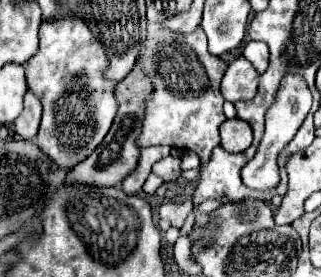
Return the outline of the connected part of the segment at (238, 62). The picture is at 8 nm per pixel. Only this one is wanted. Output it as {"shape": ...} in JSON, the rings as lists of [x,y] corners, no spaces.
{"shape":[[[240,56],[228,66],[220,84],[220,92],[228,102],[248,100],[258,90],[258,78],[260,74],[254,70],[254,66],[250,66],[250,62]]]}

